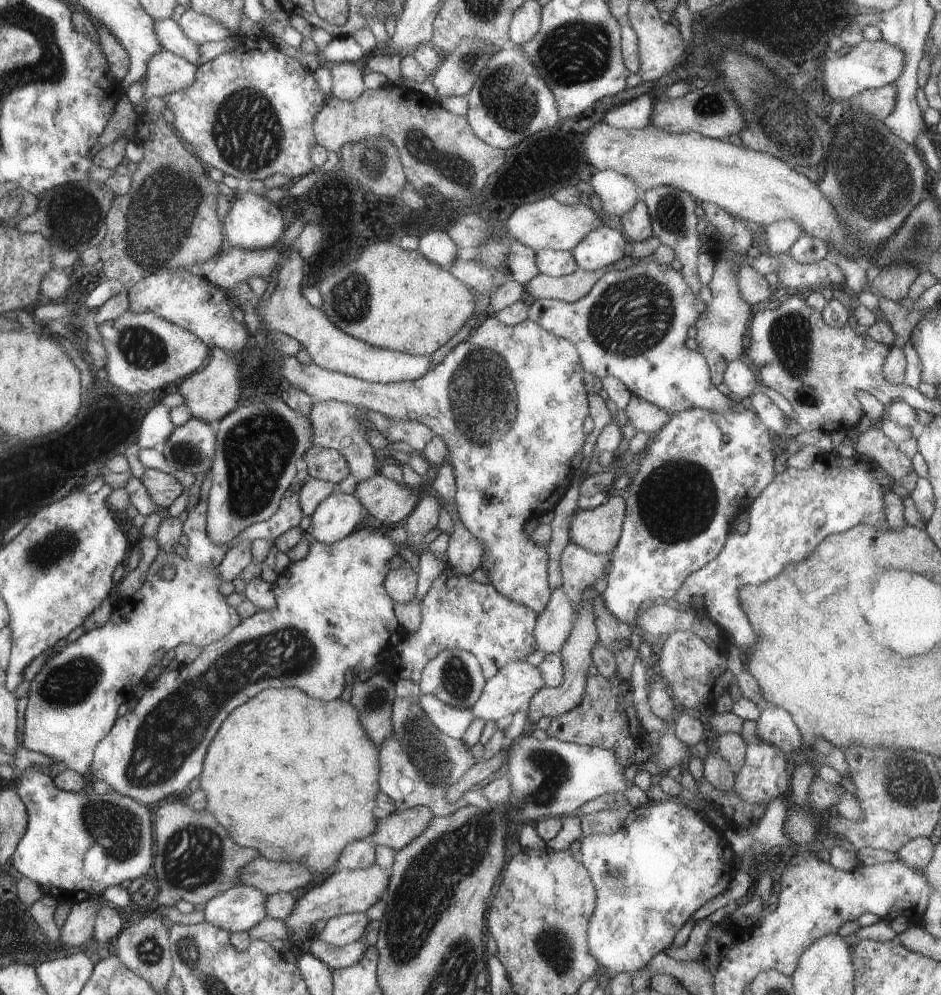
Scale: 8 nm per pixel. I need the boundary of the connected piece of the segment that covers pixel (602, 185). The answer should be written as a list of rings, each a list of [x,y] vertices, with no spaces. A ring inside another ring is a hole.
[[[614,170],[594,171],[590,184],[600,197],[606,216],[619,219],[642,200],[640,186],[630,176]]]

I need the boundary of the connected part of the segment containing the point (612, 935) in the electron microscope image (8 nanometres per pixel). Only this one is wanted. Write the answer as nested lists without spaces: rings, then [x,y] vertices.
[[[680,797],[649,800],[628,814],[624,827],[616,834],[589,835],[583,837],[580,844],[579,859],[591,874],[598,891],[595,913],[588,924],[588,948],[609,978],[639,972],[656,954],[667,951],[678,930],[704,904],[724,892],[734,876],[734,852],[722,831],[701,810],[692,808]]]

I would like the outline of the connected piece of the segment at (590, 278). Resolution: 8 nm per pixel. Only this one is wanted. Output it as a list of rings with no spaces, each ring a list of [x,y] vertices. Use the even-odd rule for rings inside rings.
[[[606,267],[596,271],[580,269],[562,277],[550,277],[539,273],[525,285],[525,292],[528,300],[557,299],[574,303],[586,296],[592,286],[607,273]]]

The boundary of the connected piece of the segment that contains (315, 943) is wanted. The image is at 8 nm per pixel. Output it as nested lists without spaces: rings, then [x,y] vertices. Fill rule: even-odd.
[[[312,939],[309,954],[318,957],[330,969],[336,970],[358,964],[366,950],[368,945],[359,940],[347,946],[332,946],[332,944]]]

